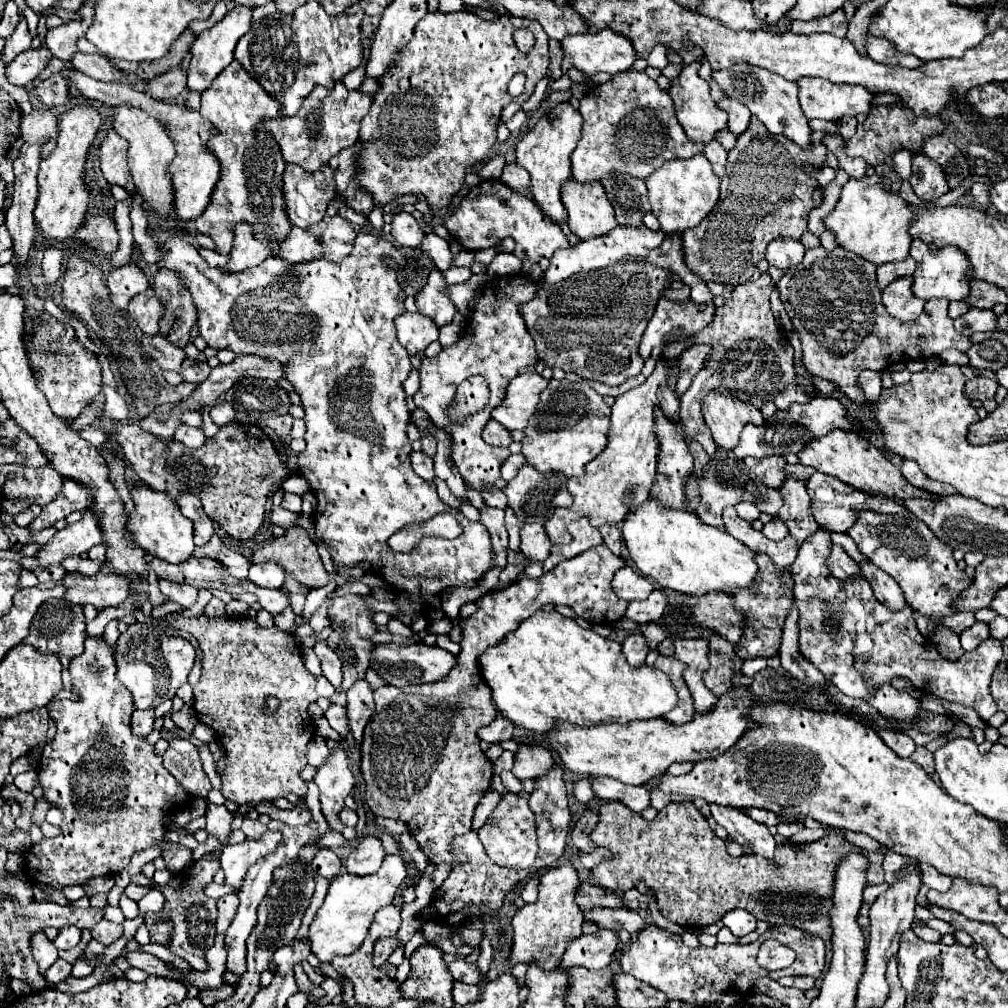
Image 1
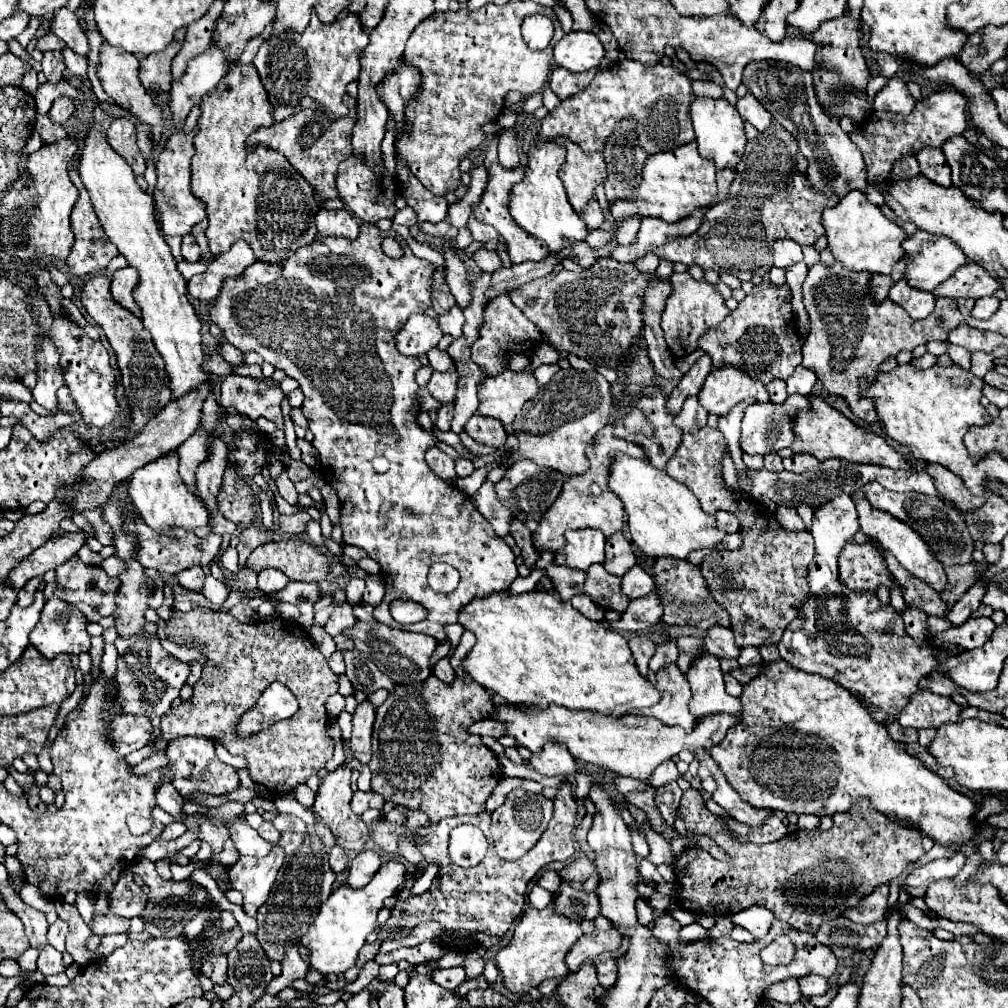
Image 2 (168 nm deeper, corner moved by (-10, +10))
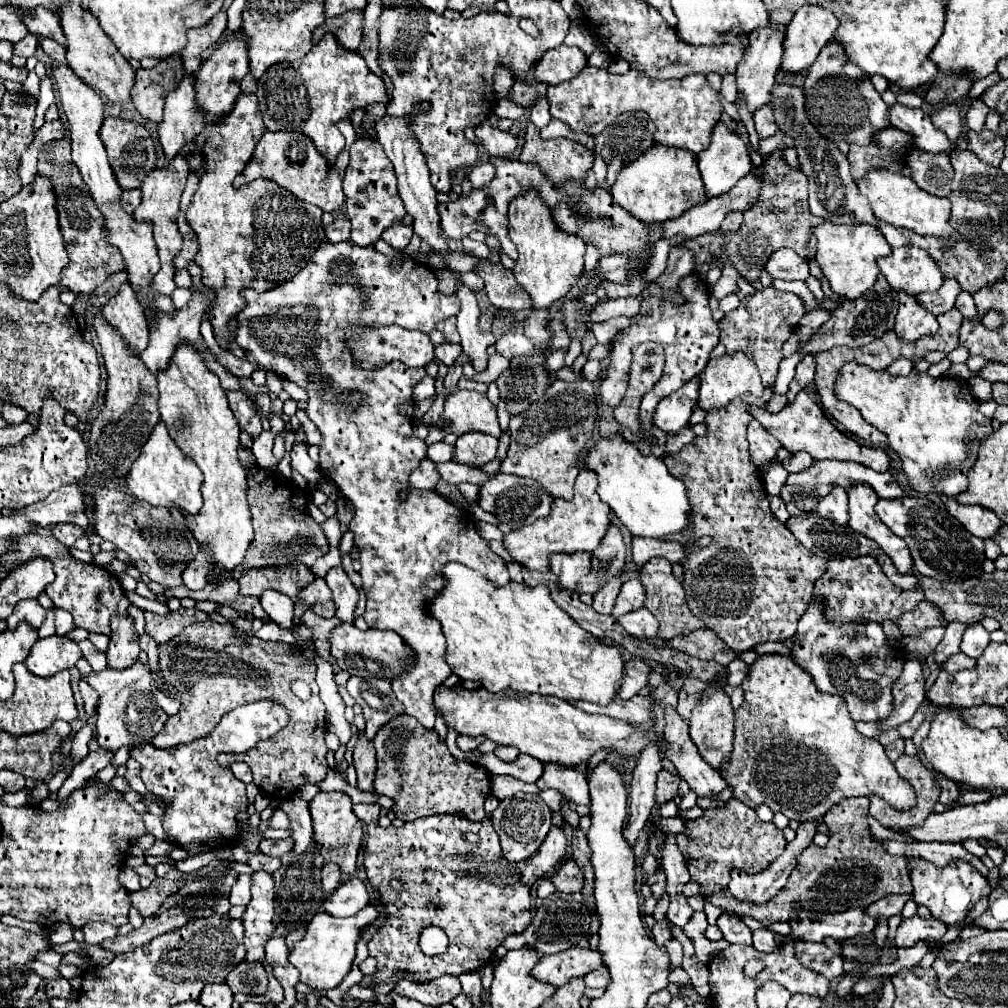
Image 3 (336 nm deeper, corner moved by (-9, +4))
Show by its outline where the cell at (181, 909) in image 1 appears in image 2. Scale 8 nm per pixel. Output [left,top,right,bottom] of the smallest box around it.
[202,953,226,985]

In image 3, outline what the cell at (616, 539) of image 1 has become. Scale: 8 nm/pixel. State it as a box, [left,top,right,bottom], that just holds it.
[593,573,625,615]

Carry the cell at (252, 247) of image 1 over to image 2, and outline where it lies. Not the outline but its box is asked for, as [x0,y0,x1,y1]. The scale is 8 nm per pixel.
[188,241,256,301]

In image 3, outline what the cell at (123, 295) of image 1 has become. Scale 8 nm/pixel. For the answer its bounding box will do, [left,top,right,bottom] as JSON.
[103,283,149,353]

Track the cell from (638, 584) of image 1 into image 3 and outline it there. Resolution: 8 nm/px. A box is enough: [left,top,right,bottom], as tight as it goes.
[613,579,645,617]

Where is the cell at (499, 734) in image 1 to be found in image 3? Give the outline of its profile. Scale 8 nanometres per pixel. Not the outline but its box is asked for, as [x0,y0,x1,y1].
[457,735,485,751]

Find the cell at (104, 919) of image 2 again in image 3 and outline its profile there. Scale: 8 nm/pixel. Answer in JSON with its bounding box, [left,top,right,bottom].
[83,921,117,945]

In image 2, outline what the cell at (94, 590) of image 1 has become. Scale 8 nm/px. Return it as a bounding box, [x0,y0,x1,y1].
[54,555,120,623]

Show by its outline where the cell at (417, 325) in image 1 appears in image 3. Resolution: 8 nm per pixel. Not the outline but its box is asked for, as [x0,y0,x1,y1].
[347,325,435,369]

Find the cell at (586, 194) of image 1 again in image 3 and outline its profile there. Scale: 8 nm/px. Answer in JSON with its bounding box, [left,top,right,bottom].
[519,123,595,185]

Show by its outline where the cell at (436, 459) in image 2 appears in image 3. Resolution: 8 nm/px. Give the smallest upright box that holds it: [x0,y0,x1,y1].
[409,459,441,489]

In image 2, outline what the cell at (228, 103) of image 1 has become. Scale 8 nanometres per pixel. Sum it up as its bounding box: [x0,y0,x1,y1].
[190,65,320,265]

